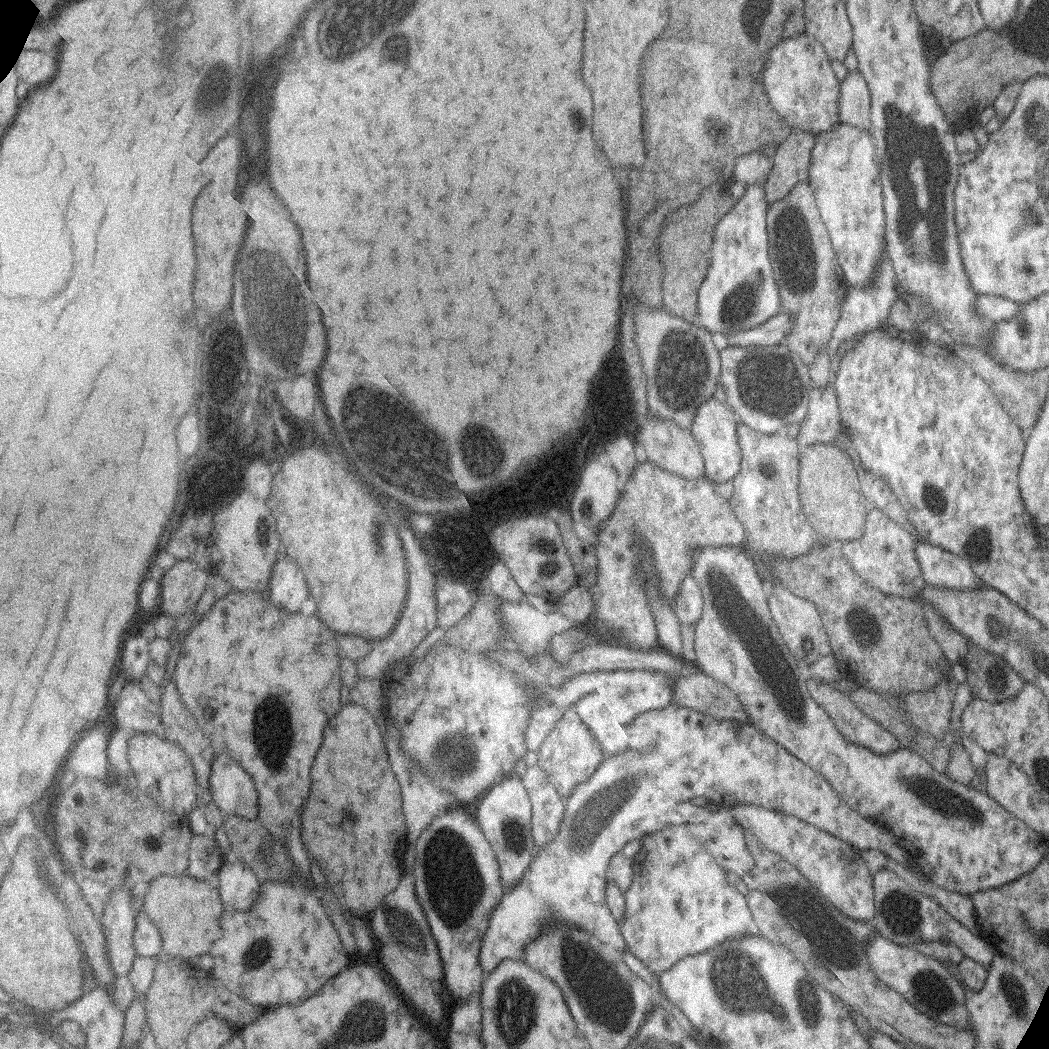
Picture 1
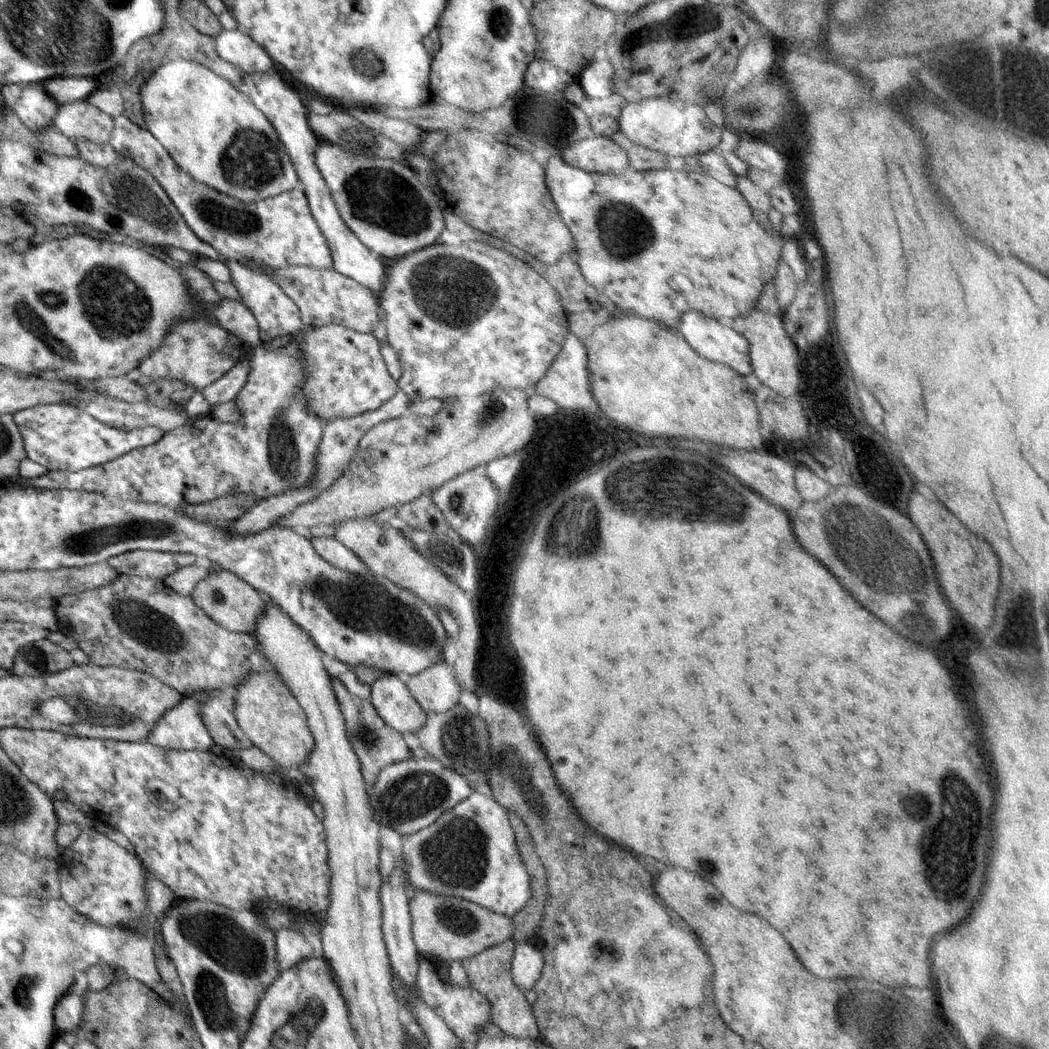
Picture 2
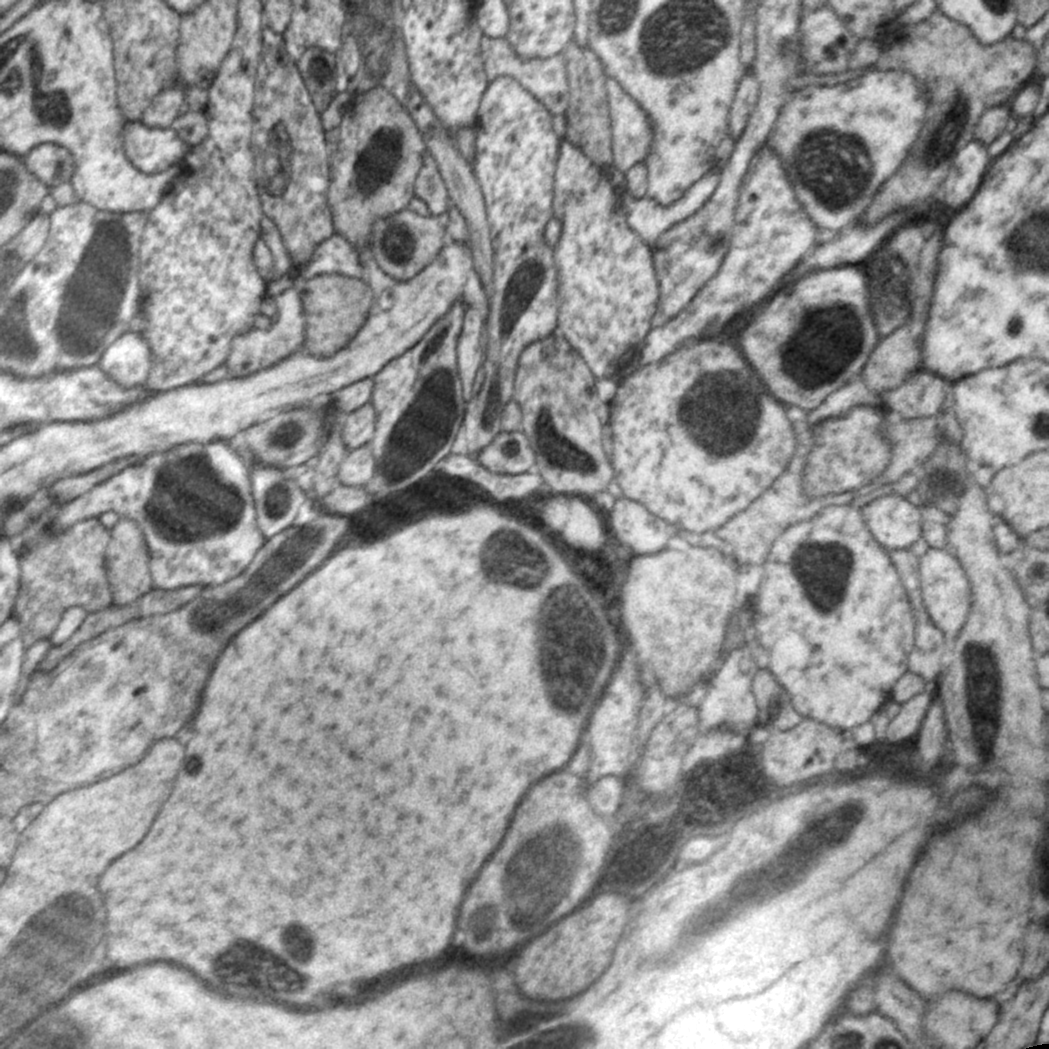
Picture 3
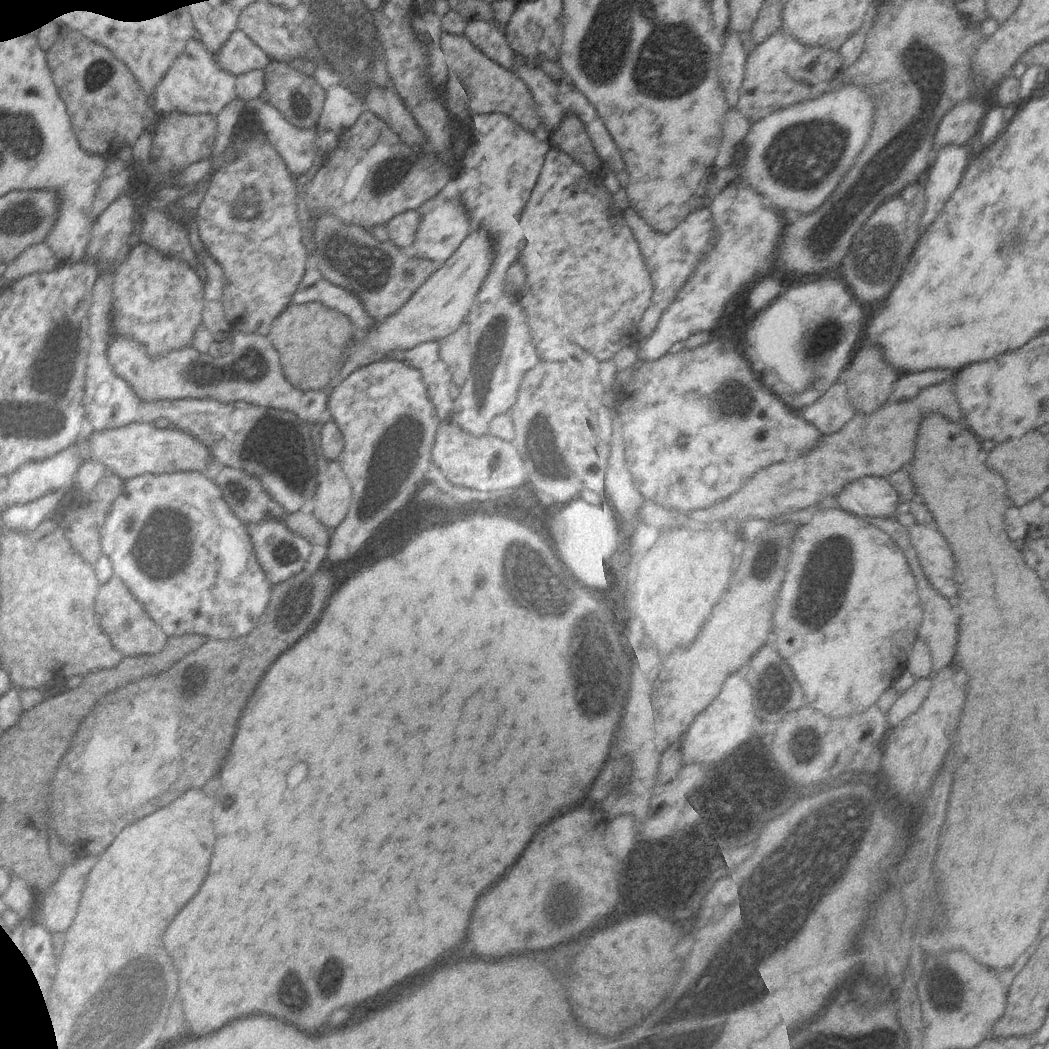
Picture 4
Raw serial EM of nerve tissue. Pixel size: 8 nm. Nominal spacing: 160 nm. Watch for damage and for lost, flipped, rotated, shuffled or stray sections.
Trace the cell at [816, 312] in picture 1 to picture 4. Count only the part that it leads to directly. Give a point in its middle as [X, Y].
[125, 622]

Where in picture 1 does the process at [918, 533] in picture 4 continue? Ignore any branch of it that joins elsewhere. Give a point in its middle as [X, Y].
[164, 772]

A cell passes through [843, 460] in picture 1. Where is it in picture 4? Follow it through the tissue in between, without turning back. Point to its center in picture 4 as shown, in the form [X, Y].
[310, 337]

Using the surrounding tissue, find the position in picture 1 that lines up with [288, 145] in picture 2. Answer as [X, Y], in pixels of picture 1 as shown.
[488, 989]

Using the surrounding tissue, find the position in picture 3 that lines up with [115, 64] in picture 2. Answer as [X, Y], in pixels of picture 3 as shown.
[937, 19]

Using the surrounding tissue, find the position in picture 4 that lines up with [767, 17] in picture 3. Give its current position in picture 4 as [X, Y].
[746, 27]

